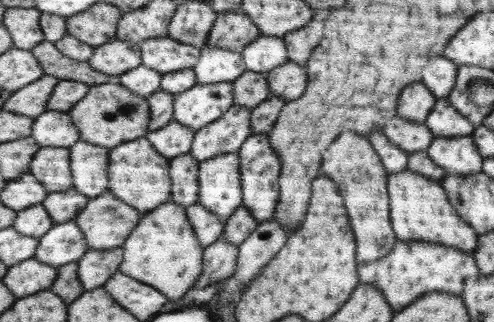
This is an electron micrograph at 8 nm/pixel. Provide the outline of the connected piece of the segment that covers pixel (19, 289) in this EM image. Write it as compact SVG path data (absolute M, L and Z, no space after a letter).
M35 258L28 259L22 263L18 263L8 267L8 272L3 276L4 284L18 299L36 295L40 291L46 291L54 286L56 278L59 276L59 268L50 264L44 264L43 261L36 260Z

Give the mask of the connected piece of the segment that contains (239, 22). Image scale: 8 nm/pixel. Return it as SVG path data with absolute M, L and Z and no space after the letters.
M238 8L234 12L218 14L206 46L241 53L244 47L254 43L260 34L259 26L255 21Z

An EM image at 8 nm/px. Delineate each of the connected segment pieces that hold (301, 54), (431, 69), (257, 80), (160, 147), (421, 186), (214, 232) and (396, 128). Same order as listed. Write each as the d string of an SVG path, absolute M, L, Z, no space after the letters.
M315 15L306 27L283 36L284 46L286 46L288 52L288 61L294 61L300 66L306 64L306 60L310 58L310 52L322 40L322 26L324 26L324 18Z
M434 58L432 64L428 64L428 70L424 70L424 80L422 84L426 85L432 93L435 94L437 100L447 97L455 88L456 80L456 64L452 60L446 58Z
M246 70L238 79L232 81L233 106L256 108L263 100L270 97L270 88L266 76L260 72Z
M172 120L154 132L148 131L145 137L162 158L171 161L172 158L189 152L194 133L194 130Z
M405 169L392 174L388 180L391 194L391 224L398 241L421 241L459 249L473 253L478 246L478 236L474 228L460 217L450 204L446 190L440 182L427 180Z
M194 204L187 209L187 216L195 228L195 236L204 249L221 239L225 222L220 220L218 214L208 212L201 205Z
M398 114L392 116L392 124L384 128L384 136L408 155L412 152L427 150L434 139L426 124L416 124L416 122L398 118Z

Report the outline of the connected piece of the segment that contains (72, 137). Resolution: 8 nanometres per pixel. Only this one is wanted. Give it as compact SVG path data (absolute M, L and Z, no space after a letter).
M46 110L34 120L31 136L40 147L68 148L83 136L68 112Z

